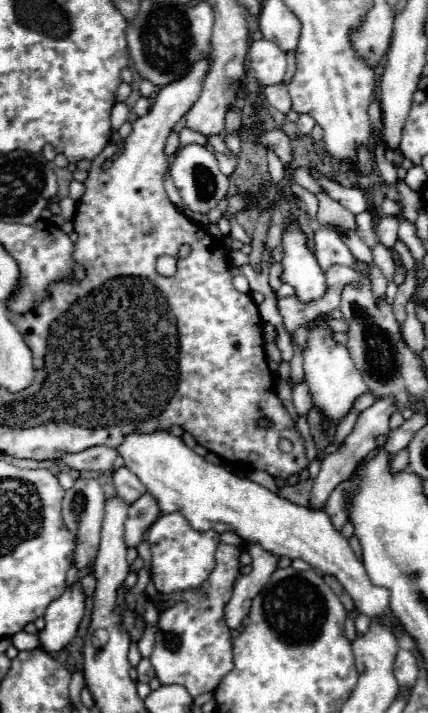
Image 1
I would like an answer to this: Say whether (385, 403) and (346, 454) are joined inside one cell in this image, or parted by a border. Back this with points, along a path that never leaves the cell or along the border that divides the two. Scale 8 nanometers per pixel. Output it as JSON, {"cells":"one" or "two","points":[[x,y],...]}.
{"cells":"one","points":[[365,428]]}

